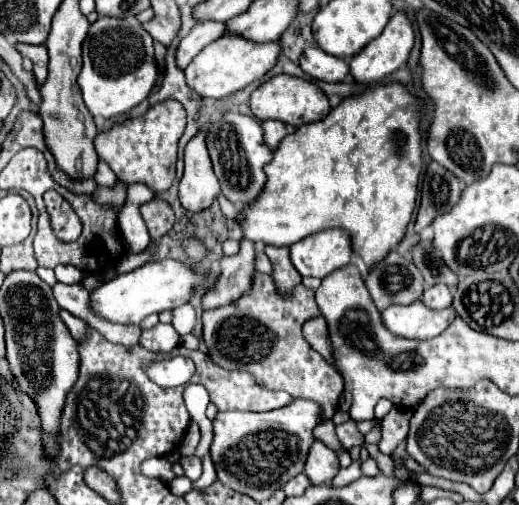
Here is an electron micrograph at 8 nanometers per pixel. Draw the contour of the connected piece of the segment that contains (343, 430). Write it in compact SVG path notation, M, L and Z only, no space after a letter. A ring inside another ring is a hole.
M352 419L342 425L336 425L336 437L346 449L350 449L354 445L362 445L362 441L364 441L364 437L356 429L356 421L352 421Z

